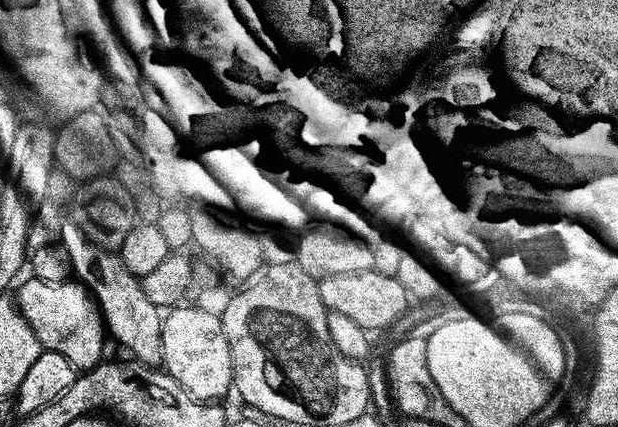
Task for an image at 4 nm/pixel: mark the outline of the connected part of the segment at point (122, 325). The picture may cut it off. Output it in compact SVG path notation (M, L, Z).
M66 221L62 227L62 239L60 239L61 247L68 253L68 261L73 278L81 283L90 293L90 298L98 305L98 312L102 314L102 322L105 330L108 332L109 338L118 342L119 348L123 352L126 351L139 364L145 365L151 369L157 368L162 361L162 320L163 312L156 305L152 305L152 301L148 301L148 297L144 297L144 289L137 277L132 273L128 273L128 269L122 263L121 254L112 251L102 251L98 247L92 245L82 233L80 229L72 221Z

